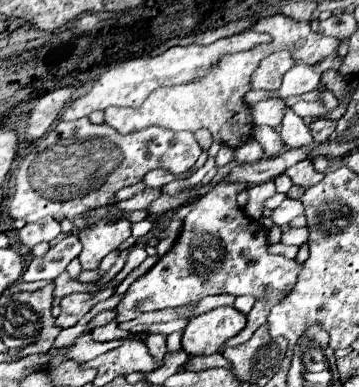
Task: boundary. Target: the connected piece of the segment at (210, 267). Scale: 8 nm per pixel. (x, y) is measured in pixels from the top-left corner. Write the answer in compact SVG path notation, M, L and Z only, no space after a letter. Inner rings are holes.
M243 182L222 184L197 200L195 208L185 216L183 230L173 248L123 294L115 322L131 320L149 310L199 302L209 294L251 294L257 300L267 300L275 290L291 292L295 288L301 264L271 254L267 250L267 230L247 228L247 220L237 216L237 212L243 212L237 204L237 194L246 188ZM225 228L239 228L239 232L223 232Z

